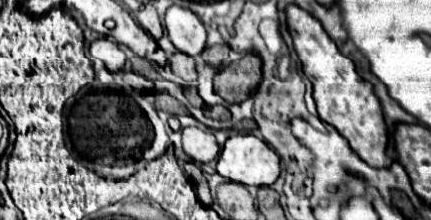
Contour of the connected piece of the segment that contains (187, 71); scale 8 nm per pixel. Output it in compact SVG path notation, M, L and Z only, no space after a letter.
M173 53L171 57L169 57L169 67L171 67L171 71L177 75L177 77L181 77L181 79L185 79L185 81L195 81L197 79L197 71L195 71L195 61L193 61L193 57L189 57L189 55L185 55L185 53Z

